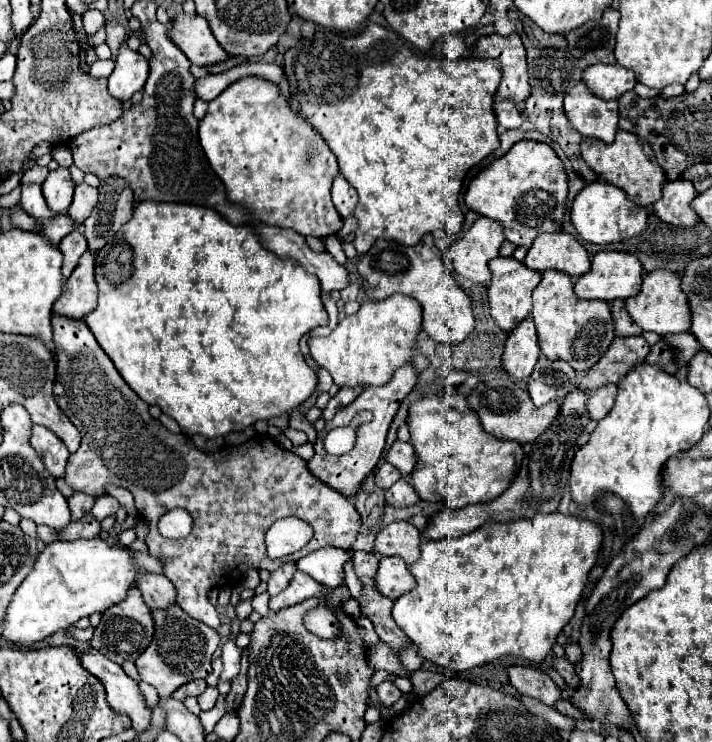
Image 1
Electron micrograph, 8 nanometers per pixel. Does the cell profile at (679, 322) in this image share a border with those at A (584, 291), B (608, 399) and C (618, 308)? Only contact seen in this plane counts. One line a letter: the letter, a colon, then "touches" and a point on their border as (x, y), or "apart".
A: touches (639, 289)
B: apart
C: touches (631, 317)

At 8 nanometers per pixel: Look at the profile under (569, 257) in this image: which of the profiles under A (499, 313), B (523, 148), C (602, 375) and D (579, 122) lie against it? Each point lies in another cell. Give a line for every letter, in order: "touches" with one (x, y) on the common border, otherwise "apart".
A: touches (531, 267)
B: touches (543, 233)
C: apart
D: apart

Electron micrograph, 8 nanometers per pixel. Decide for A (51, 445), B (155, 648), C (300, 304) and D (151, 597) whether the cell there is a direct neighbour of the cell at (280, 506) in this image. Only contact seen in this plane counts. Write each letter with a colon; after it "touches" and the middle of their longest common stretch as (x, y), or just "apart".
A: touches (66, 465)
B: touches (194, 618)
C: touches (114, 364)
D: touches (172, 583)

